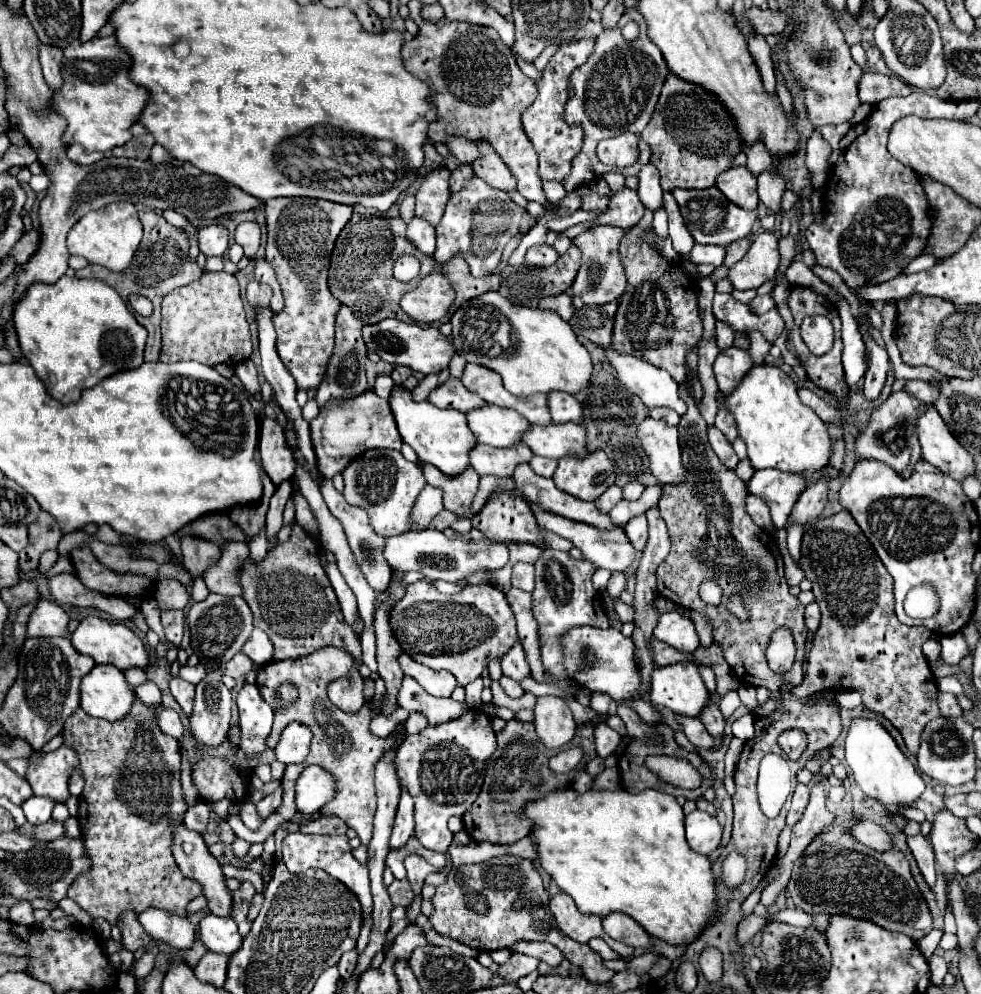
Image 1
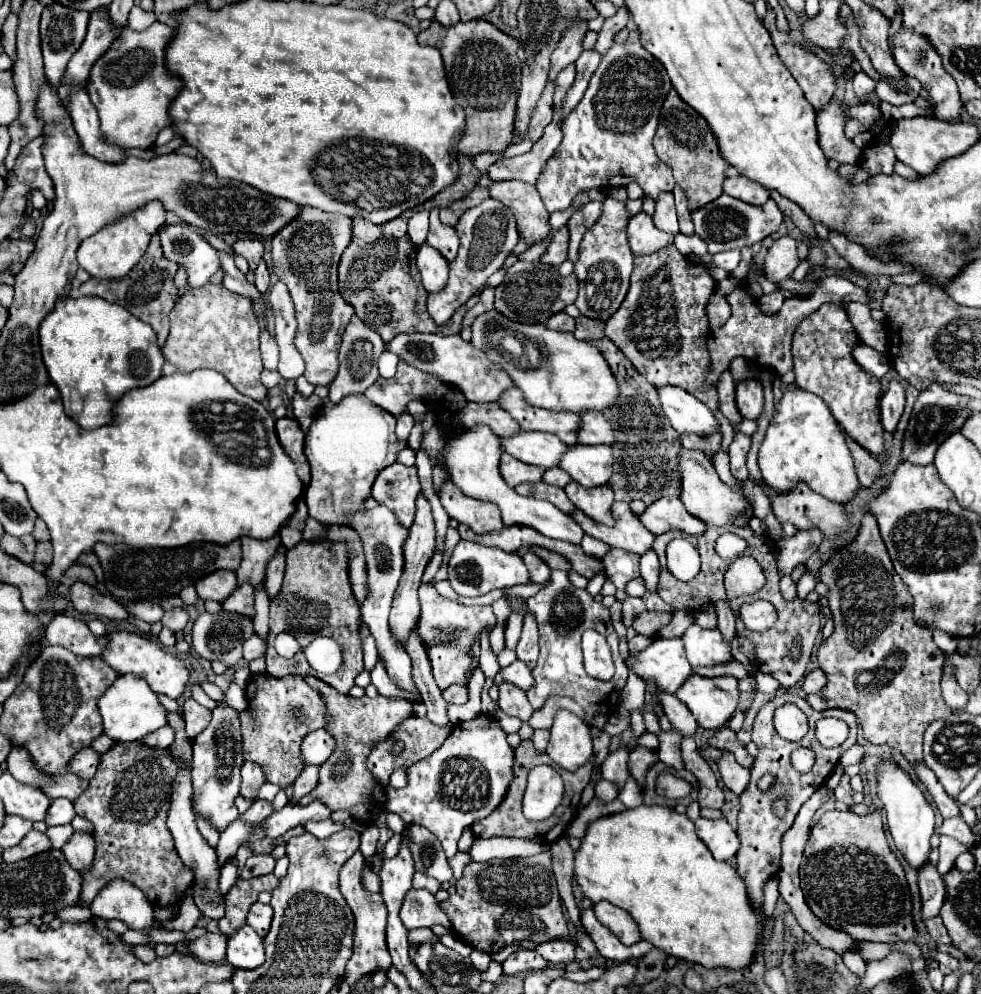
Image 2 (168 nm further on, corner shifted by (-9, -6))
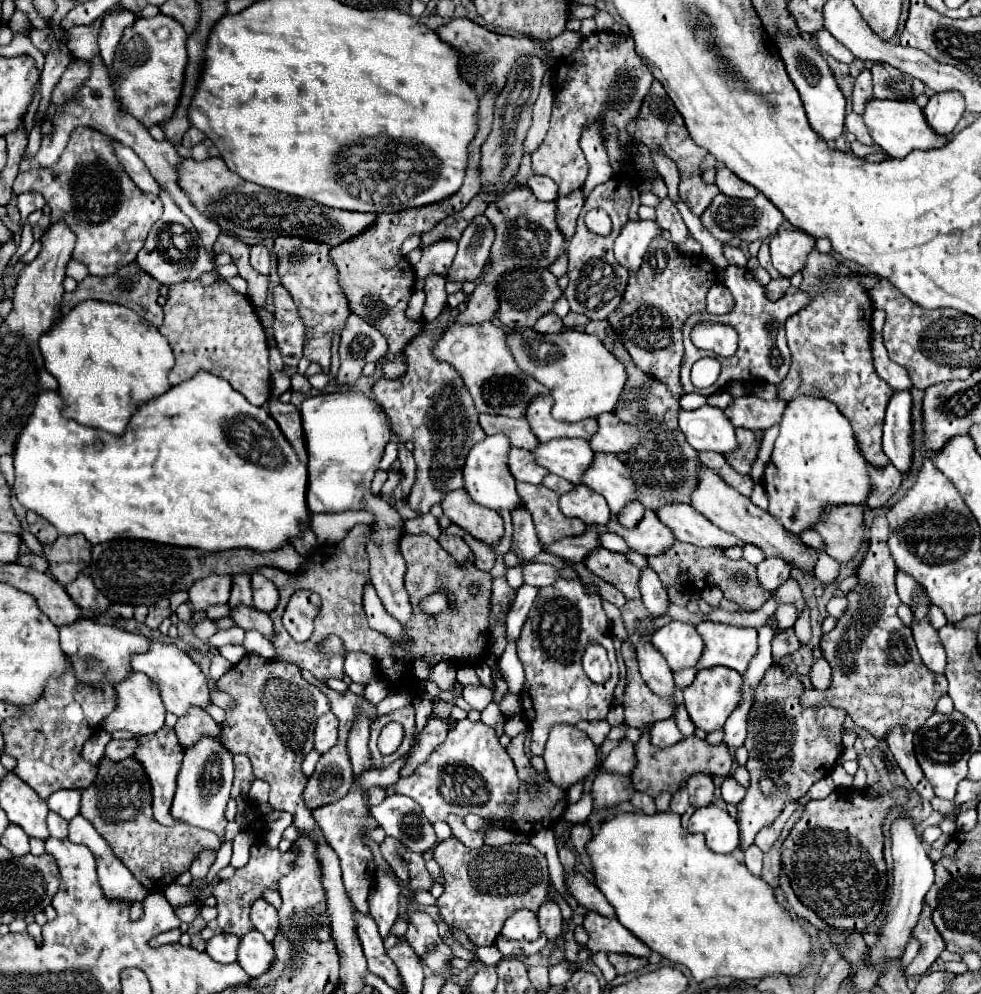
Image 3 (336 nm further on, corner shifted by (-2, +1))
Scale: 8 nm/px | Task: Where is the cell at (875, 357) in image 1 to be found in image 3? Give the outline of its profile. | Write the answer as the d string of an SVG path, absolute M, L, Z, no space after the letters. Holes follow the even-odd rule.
M895 392L885 414L883 426L883 452L891 464L909 474L913 468L913 398L909 392Z

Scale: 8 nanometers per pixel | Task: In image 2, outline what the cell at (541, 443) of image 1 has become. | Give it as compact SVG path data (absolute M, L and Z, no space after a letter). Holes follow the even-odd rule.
M568 445L560 459L560 469L570 473L582 487L596 487L610 483L612 477L612 449L610 445Z

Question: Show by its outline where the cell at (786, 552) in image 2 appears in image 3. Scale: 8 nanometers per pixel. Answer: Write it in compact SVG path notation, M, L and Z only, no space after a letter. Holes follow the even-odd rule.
M763 560L759 566L757 566L757 578L759 578L759 584L763 590L767 592L773 592L777 590L787 578L789 578L789 572L791 568L787 568L787 564L783 564L783 560Z

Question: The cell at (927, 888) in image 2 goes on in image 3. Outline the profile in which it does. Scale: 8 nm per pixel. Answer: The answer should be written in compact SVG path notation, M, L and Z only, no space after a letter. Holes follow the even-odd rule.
M925 904L925 908L923 908L921 916L919 916L919 922L917 922L917 926L915 926L913 936L919 940L921 948L919 948L919 954L915 956L915 960L907 966L907 970L905 970L905 978L925 974L925 972L927 972L927 968L929 968L929 966L939 958L939 954L945 950L945 940L943 940L943 938L941 938L941 934L937 932L937 928L935 928L935 924L933 924L933 920L931 920L931 910L927 908L927 904Z

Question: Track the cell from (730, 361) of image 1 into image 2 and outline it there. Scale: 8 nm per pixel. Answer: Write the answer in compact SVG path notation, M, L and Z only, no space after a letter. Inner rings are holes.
M758 379L740 381L736 385L736 405L742 417L758 419L762 413L762 403L764 403L764 393L762 393L762 383Z

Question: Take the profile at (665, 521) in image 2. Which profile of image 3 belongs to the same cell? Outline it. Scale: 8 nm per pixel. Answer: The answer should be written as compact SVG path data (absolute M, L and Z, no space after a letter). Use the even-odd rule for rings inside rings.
M669 504L655 510L659 520L669 526L677 540L689 542L695 546L713 546L713 548L743 548L745 544L733 534L723 532L715 524L711 524L705 516L695 512L689 504Z

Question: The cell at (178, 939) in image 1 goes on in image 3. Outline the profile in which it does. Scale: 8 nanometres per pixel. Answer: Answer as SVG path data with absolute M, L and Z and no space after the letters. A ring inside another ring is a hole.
M215 934L207 942L207 954L221 964L237 962L237 950L239 950L239 938L231 934Z

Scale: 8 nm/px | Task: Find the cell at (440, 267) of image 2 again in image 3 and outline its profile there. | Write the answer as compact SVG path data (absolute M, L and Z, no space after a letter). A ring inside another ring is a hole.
M427 276L425 280L425 294L427 302L423 308L425 322L433 322L441 316L447 306L447 292L445 292L445 278L441 276Z

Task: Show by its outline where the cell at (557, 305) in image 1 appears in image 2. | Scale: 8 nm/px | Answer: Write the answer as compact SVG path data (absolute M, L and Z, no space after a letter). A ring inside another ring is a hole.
M560 311L546 321L546 327L556 329L556 331L574 331L574 323L576 321L570 315L566 315L566 311Z

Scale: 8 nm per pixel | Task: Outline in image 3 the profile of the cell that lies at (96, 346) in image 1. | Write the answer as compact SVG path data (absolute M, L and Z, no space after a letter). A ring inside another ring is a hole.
M97 300L77 304L67 316L61 318L61 322L51 328L51 334L45 334L39 340L39 346L45 358L45 368L59 382L59 394L67 404L65 416L77 420L83 426L107 430L113 436L121 436L127 430L131 416L145 402L165 394L171 388L167 374L173 368L175 358L167 338L161 336L161 332L153 324L147 324L147 320L119 304Z

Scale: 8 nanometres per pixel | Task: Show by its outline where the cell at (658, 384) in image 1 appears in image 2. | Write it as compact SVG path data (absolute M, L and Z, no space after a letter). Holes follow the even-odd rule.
M658 387L658 399L664 415L670 419L670 425L678 433L696 433L696 435L712 435L718 429L718 423L712 411L700 403L694 395L690 395L682 387Z

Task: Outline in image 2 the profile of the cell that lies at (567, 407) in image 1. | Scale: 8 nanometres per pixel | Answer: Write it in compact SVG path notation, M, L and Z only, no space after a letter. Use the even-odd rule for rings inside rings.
M582 411L580 427L576 431L578 443L582 445L598 445L598 443L614 443L614 433L610 423L604 419L600 411Z

